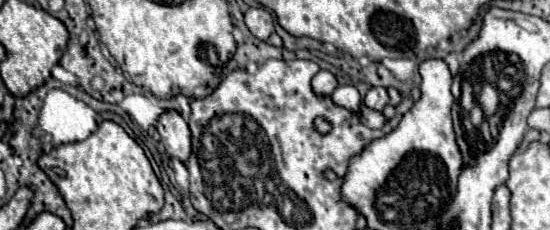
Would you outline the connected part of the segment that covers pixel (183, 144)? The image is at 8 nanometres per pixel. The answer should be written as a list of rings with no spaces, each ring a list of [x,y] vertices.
[[[168,111],[158,119],[156,129],[160,133],[162,145],[166,147],[166,153],[186,163],[186,159],[190,157],[190,139],[192,139],[188,123],[176,111]]]

